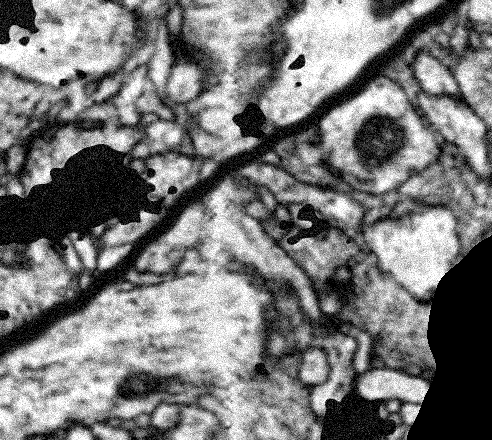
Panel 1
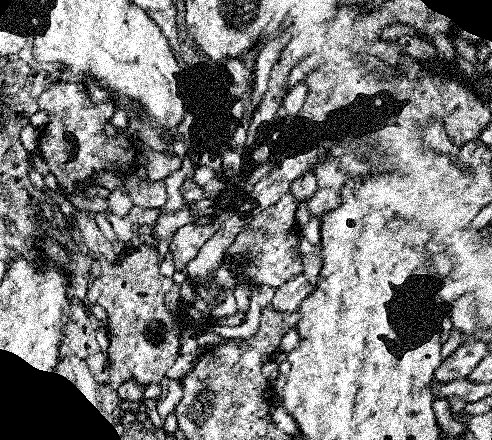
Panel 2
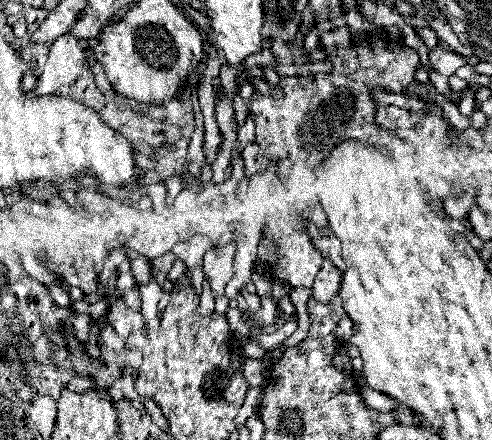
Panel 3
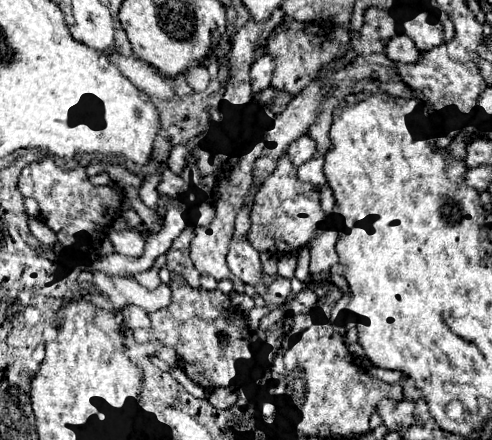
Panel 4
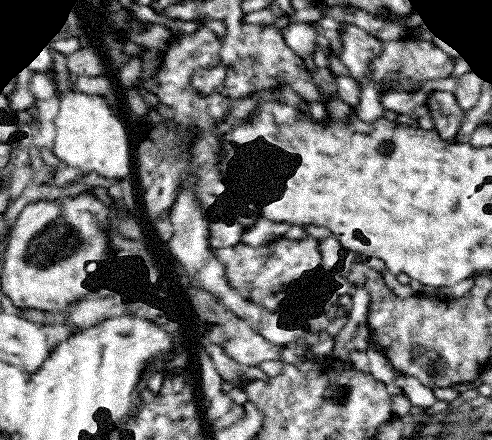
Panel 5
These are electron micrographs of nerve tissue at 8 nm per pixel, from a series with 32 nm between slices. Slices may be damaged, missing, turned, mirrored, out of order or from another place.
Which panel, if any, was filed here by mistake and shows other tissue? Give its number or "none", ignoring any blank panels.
none

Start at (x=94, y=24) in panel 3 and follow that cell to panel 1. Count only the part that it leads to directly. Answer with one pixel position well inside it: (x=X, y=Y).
(x=456, y=121)

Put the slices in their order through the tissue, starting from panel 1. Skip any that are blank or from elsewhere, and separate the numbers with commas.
1, 4, 5, 2, 3

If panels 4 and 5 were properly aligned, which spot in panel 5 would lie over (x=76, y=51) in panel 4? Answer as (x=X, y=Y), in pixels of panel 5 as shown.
(x=49, y=368)

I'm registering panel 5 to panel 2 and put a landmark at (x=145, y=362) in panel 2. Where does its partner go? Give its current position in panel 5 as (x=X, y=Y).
(x=366, y=411)

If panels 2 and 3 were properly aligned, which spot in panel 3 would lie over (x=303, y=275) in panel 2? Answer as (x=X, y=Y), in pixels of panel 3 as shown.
(x=328, y=262)

